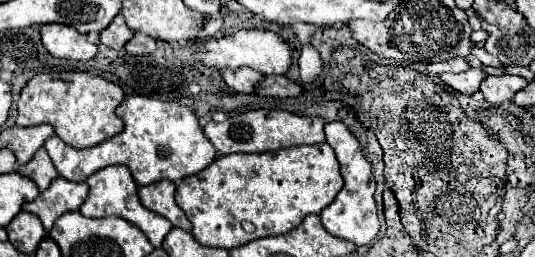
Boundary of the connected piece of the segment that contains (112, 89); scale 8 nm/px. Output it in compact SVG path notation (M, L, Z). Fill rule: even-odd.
M47 73L35 75L19 95L19 115L17 125L41 125L49 123L55 127L55 133L71 147L87 149L95 147L97 143L117 135L123 131L123 121L115 115L117 105L123 101L125 93L119 85L91 73L77 73L73 81L53 79Z

